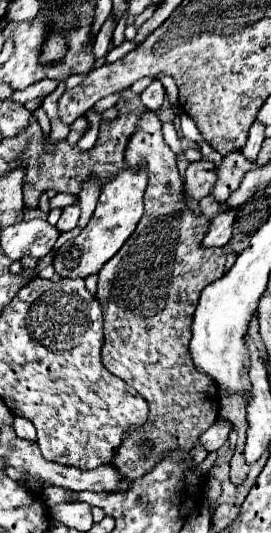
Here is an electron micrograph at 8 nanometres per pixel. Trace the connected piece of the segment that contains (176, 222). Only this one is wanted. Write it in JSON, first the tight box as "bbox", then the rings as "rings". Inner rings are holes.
{"bbox":[96,111,226,481],"rings":[[[146,111],[142,113],[138,127],[128,141],[126,165],[134,171],[144,167],[148,173],[148,185],[144,193],[146,211],[136,231],[130,235],[130,241],[126,241],[126,245],[122,245],[122,249],[112,257],[112,261],[106,263],[98,273],[98,293],[96,293],[96,299],[100,301],[104,313],[102,363],[112,375],[120,377],[130,387],[134,387],[150,407],[148,421],[126,433],[116,457],[112,459],[114,467],[122,473],[122,479],[126,481],[134,481],[142,477],[172,449],[182,449],[192,455],[194,463],[200,463],[208,455],[208,451],[200,445],[200,435],[216,423],[220,411],[218,389],[214,389],[214,381],[210,381],[206,373],[198,373],[198,369],[194,369],[194,363],[190,361],[188,345],[190,345],[192,317],[198,305],[198,297],[206,285],[214,283],[224,275],[226,253],[224,249],[202,245],[202,239],[206,237],[206,229],[210,227],[210,219],[198,217],[190,209],[184,197],[182,177],[178,175],[176,157],[162,139],[160,127],[162,127],[160,119],[152,111]],[[138,441],[150,441],[152,449],[146,457],[138,453],[138,445],[136,445]]]}

